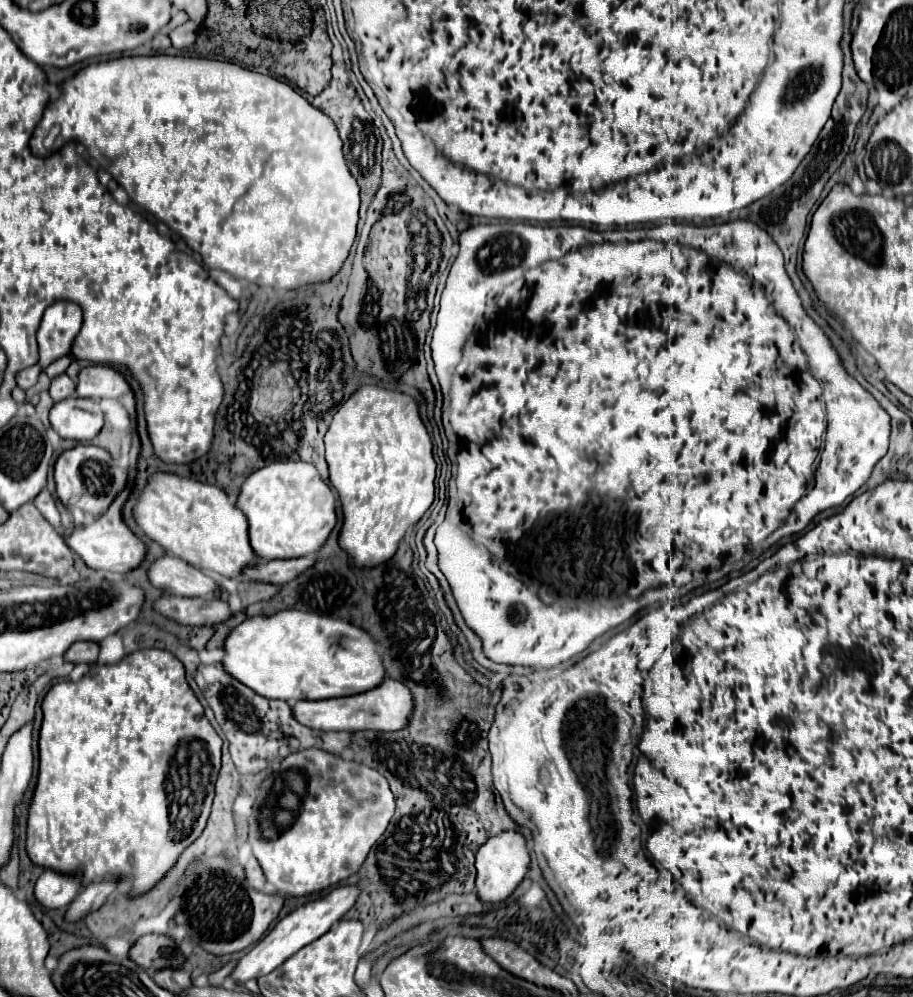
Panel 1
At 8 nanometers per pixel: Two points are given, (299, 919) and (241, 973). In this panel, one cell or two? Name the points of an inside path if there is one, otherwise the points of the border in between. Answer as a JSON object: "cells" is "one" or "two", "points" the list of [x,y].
{"cells":"one","points":[[302,927],[273,949]]}

